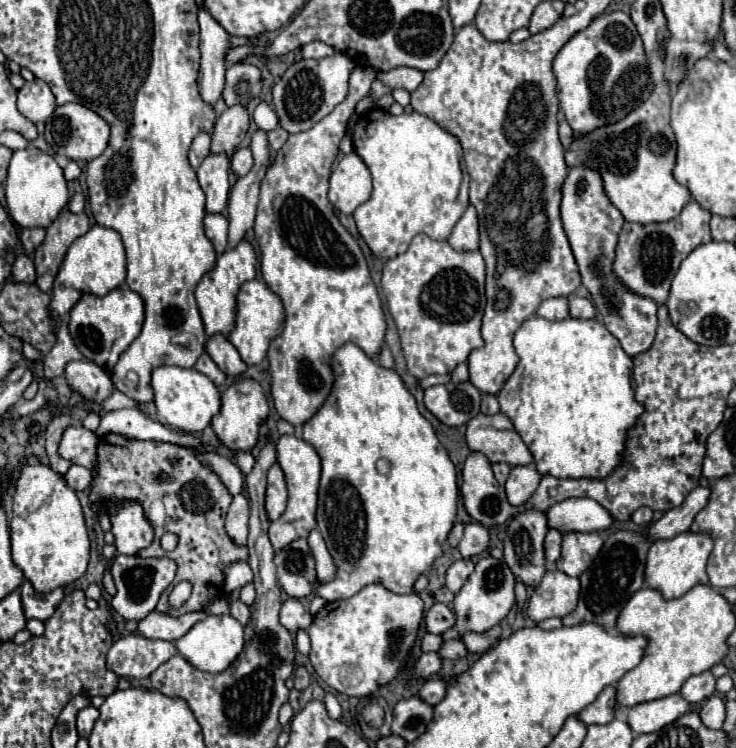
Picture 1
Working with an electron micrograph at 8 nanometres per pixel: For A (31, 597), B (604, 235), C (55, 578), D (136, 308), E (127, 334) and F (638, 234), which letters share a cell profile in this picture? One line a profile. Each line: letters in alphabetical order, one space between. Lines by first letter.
A
B
C
D E
F

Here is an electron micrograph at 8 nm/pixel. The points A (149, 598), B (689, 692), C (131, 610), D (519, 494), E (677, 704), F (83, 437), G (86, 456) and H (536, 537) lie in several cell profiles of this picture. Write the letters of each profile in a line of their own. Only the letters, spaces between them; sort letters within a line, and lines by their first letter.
A C
B
D
E
F G
H

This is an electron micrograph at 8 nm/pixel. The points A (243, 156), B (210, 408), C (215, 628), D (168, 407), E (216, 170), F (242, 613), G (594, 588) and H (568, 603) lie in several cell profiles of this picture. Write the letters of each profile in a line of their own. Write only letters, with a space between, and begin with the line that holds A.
A
B D
C
E
F
G
H

